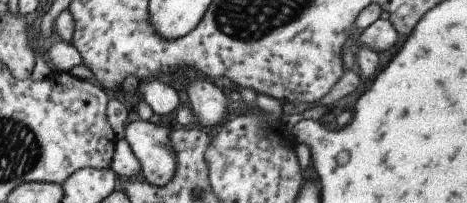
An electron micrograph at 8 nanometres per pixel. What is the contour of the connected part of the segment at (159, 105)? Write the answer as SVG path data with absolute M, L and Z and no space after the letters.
M161 78L150 79L145 82L139 81L135 94L138 93L143 96L153 112L161 118L174 112L178 102L180 102L178 92L169 84L162 82Z

